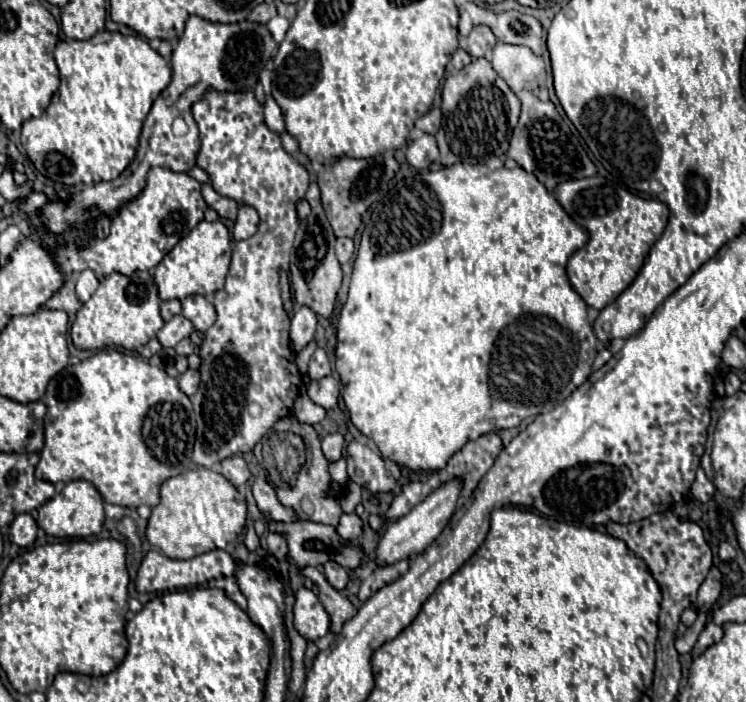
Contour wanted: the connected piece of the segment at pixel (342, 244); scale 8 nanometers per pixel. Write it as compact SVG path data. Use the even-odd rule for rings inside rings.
M338 238L336 242L336 256L340 262L348 262L356 252L353 239Z

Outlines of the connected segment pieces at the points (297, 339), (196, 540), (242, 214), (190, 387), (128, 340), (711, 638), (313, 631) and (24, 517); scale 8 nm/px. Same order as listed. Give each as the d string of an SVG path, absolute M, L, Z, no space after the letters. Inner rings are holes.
M300 306L294 316L292 316L292 326L290 326L290 346L294 352L300 352L312 338L316 330L316 314L312 308Z
M208 468L186 470L180 476L168 478L160 486L160 504L152 508L146 526L146 540L158 546L168 558L188 560L216 548L226 548L244 530L246 500L218 472Z
M250 206L238 208L238 218L234 222L234 240L246 240L258 230L258 214Z
M188 368L178 378L178 386L186 396L192 396L198 390L198 384L200 384L200 374L198 374L198 370L192 370L192 368Z
M136 272L130 278L124 274L106 276L92 298L82 304L72 324L70 336L82 350L98 350L104 346L122 346L126 350L138 350L160 328L164 320L160 316L160 298L154 278L148 272Z
M714 622L706 624L706 626L704 626L704 630L702 630L702 634L698 636L698 642L696 642L696 644L694 644L694 648L692 648L692 654L702 654L708 646L716 644L722 636L724 636L722 626L716 626Z
M300 588L294 592L294 628L306 638L306 640L320 640L330 630L330 618L320 604L318 596L308 590Z
M18 514L9 526L9 539L20 548L29 548L36 540L36 520L30 514Z

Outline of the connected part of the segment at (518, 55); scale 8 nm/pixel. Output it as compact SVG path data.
M498 42L490 52L490 64L506 80L512 92L536 92L546 80L544 60L526 46Z

